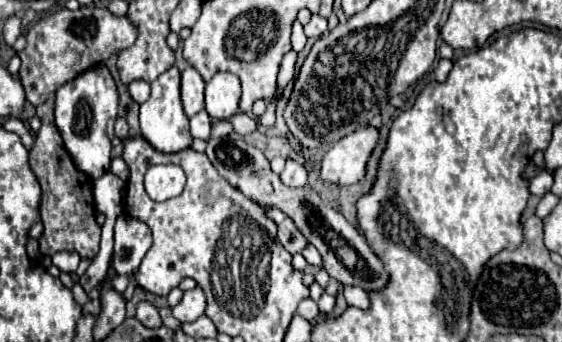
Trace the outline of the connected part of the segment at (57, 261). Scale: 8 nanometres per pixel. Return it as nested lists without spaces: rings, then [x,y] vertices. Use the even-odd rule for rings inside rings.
[[[58,252],[52,256],[52,264],[60,268],[60,272],[76,272],[78,264],[80,264],[80,256],[76,252]]]

